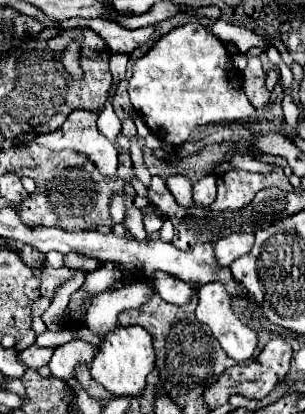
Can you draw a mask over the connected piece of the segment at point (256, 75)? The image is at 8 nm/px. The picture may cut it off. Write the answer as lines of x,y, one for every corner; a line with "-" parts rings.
249,55
249,63
243,71
243,89
255,107
267,105
265,101
269,101
269,91
265,87
265,71
257,55

